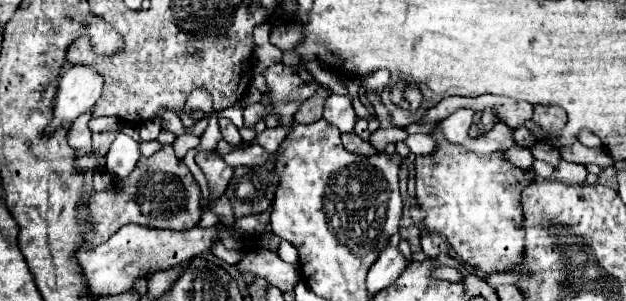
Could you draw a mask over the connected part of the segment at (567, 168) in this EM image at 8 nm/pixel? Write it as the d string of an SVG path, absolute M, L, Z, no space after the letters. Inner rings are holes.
M561 160L555 166L555 172L553 172L555 180L567 182L567 184L585 182L585 176L587 176L587 170L585 170L583 164L573 164L573 162L567 162L567 160Z

